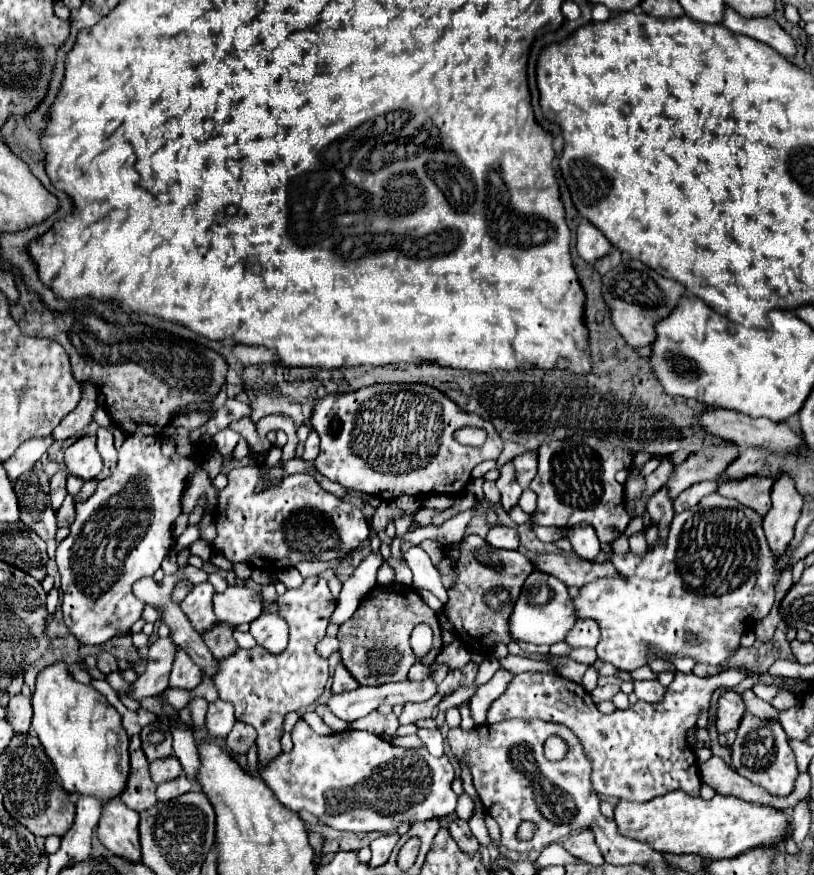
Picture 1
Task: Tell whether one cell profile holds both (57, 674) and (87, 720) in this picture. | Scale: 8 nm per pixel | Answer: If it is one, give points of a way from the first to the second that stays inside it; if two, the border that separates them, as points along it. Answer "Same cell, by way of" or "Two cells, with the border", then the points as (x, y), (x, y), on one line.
Same cell, by way of (81, 694)

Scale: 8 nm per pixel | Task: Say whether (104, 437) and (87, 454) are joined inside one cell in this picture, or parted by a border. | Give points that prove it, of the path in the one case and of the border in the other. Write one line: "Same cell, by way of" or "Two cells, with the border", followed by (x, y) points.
Two cells, with the border (94, 431), (96, 433), (96, 446), (104, 463), (103, 470), (100, 472), (100, 474), (98, 474), (98, 477), (96, 478)

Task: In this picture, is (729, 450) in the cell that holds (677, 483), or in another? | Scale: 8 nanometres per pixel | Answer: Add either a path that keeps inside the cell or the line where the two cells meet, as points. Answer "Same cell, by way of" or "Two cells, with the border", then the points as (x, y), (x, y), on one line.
Same cell, by way of (703, 473)

